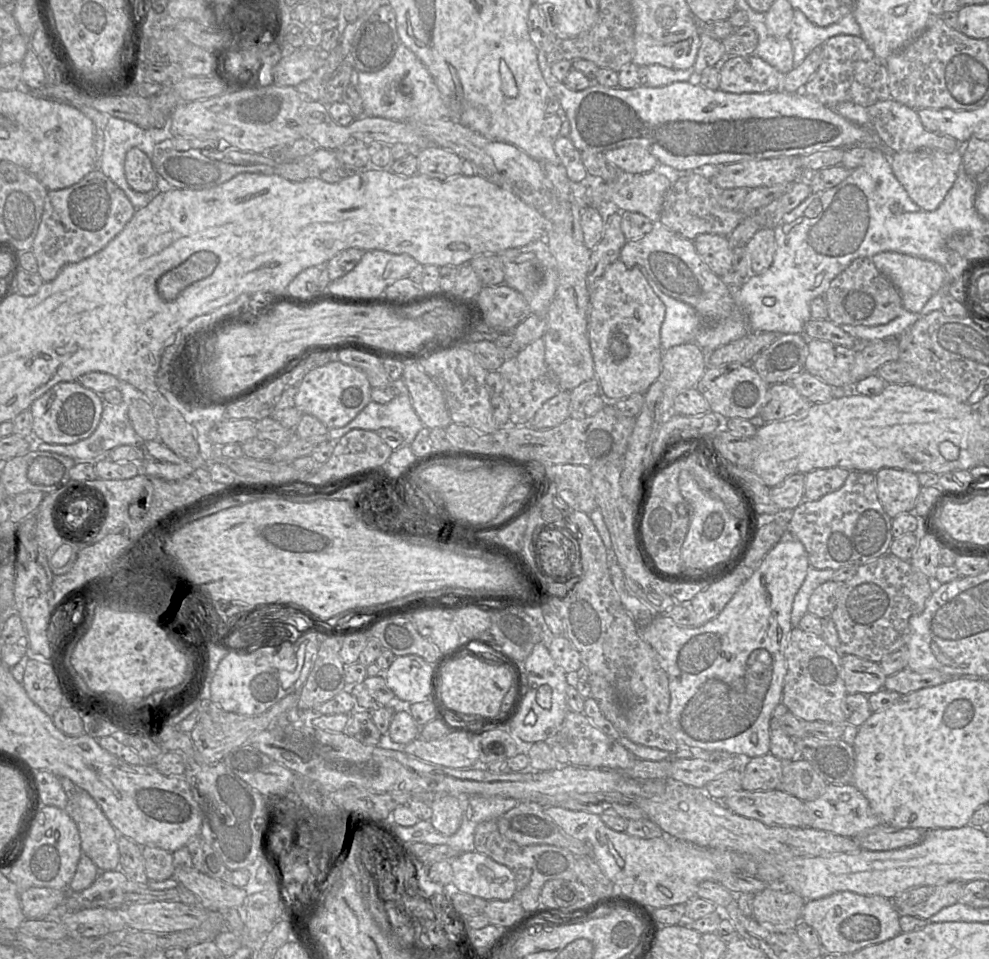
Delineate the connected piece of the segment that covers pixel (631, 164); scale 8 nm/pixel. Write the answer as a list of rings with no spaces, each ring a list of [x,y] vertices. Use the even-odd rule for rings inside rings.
[[[628,145],[604,152],[606,159],[626,174],[644,174],[652,171],[658,159],[640,145]]]

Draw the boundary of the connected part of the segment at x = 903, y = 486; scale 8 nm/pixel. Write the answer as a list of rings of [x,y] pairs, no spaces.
[[[882,468],[875,473],[878,498],[893,519],[901,513],[914,512],[921,485],[912,471]]]

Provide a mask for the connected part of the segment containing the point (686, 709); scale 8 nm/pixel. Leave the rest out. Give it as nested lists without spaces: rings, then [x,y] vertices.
[[[787,536],[766,554],[721,613],[704,625],[678,626],[665,614],[656,614],[652,620],[635,621],[637,634],[655,650],[661,667],[668,675],[668,717],[680,746],[725,751],[743,759],[770,753],[770,720],[775,708],[781,703],[787,673],[785,651],[792,630],[792,604],[809,567],[803,544]]]

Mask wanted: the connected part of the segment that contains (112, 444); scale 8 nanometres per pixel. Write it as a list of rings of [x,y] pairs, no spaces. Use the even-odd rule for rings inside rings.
[[[102,395],[103,411],[100,421],[94,432],[87,438],[73,444],[49,444],[46,442],[35,442],[34,447],[39,451],[54,452],[70,457],[76,462],[96,462],[99,459],[106,459],[110,450],[121,445],[142,446],[144,440],[136,433],[128,416],[128,404],[108,403]]]

